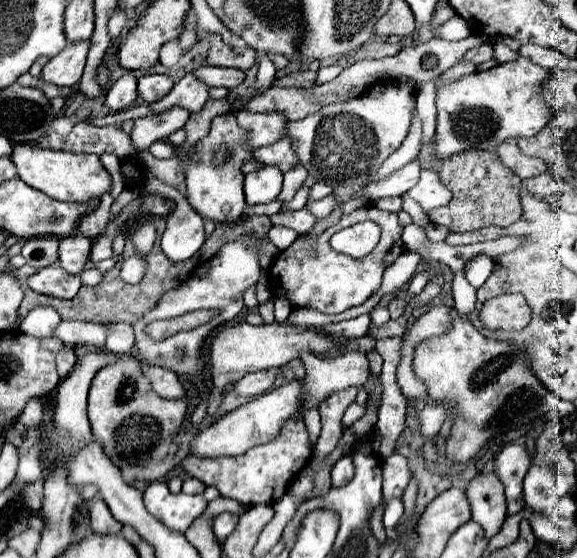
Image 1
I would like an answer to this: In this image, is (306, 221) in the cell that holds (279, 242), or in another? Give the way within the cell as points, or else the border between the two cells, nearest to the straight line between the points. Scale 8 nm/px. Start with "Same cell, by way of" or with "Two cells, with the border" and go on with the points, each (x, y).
Two cells, with the border (273, 226), (277, 225), (294, 229), (294, 231), (296, 231), (296, 233), (298, 233), (300, 237)

